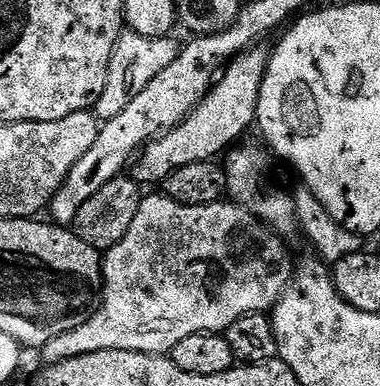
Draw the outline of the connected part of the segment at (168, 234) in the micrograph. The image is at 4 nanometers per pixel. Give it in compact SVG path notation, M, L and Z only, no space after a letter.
M159 194L159 196L143 195L140 202L140 210L136 210L136 218L132 218L132 226L128 226L128 234L116 242L116 246L105 249L102 258L102 299L97 308L76 330L68 330L68 334L60 334L60 338L52 338L40 349L40 356L46 359L47 365L59 364L61 360L76 358L84 354L96 352L111 352L112 350L124 350L125 352L148 352L151 354L169 354L176 346L176 342L184 342L184 338L192 338L192 334L212 332L225 333L232 322L236 322L245 316L251 316L253 312L269 313L278 301L279 295L290 284L290 277L294 274L296 260L290 257L290 248L285 239L267 228L261 220L257 220L250 211L233 202L219 202L208 206L188 206L172 199L172 197Z

